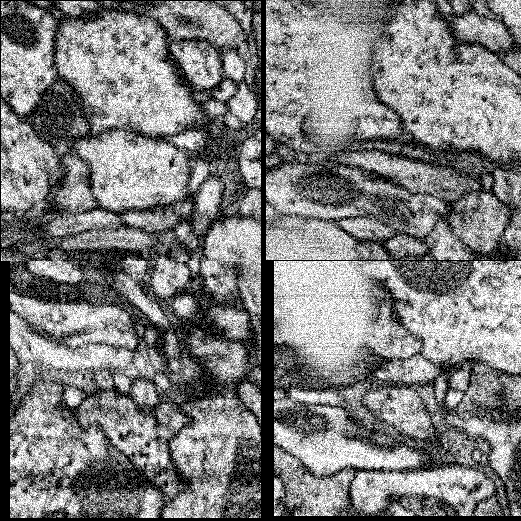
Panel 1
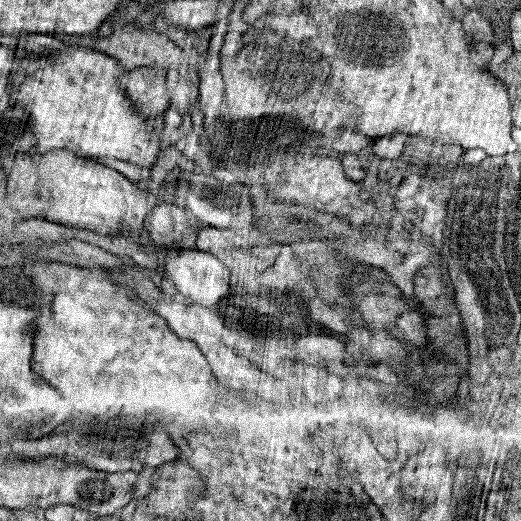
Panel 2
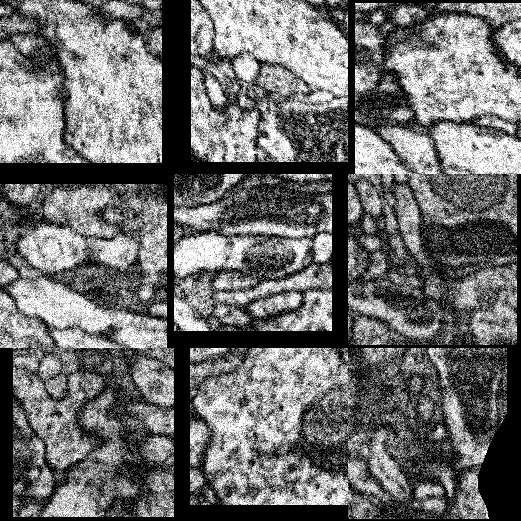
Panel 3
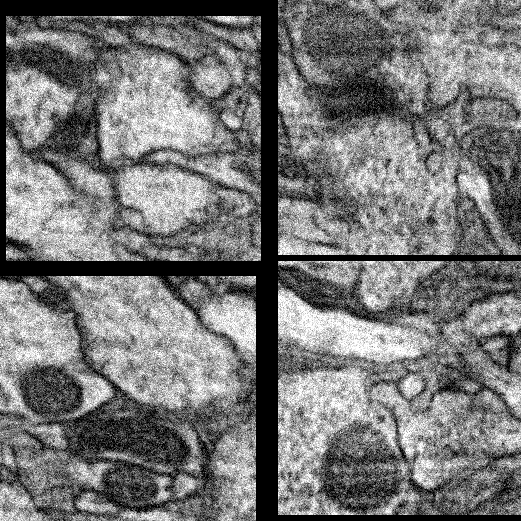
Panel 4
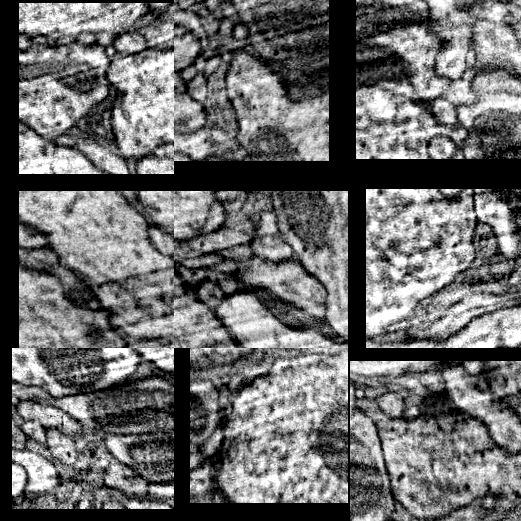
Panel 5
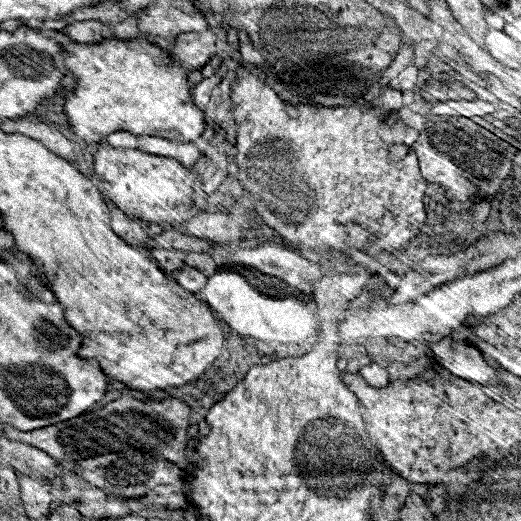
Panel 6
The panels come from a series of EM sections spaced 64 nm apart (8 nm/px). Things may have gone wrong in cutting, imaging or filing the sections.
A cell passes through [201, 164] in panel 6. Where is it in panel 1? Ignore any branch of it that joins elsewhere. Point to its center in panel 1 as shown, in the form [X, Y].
[209, 197]

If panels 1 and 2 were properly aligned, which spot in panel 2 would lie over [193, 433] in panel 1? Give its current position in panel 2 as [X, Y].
[419, 460]

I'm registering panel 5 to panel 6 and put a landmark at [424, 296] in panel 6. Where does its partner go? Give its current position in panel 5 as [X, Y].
[460, 327]

